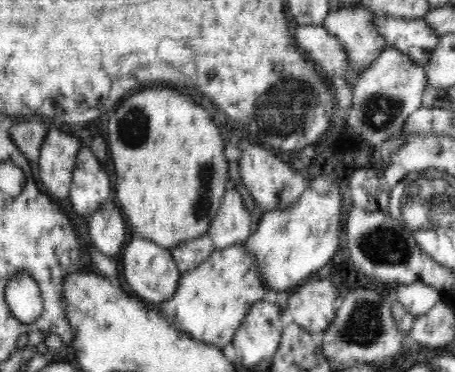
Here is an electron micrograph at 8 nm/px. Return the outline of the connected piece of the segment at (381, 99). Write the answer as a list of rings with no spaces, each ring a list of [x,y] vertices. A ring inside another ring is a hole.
[[[386,48],[360,73],[354,85],[352,109],[346,110],[346,121],[372,147],[381,147],[384,140],[394,139],[403,132],[412,113],[423,107],[427,82],[424,65],[412,63],[408,55],[398,49]]]

